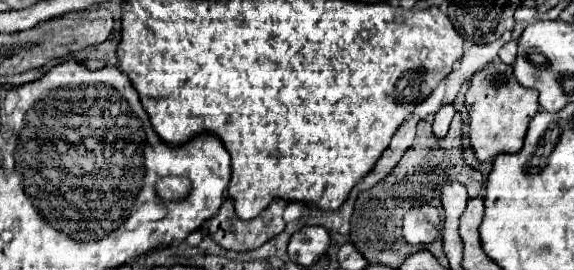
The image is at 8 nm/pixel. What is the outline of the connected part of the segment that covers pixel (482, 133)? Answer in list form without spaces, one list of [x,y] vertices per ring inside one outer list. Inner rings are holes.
[[[500,60],[484,66],[472,76],[464,102],[468,106],[470,116],[470,148],[474,150],[478,162],[490,162],[492,158],[504,152],[516,154],[524,144],[528,122],[540,110],[538,94],[534,94],[534,90],[526,90],[524,86],[520,86],[514,78],[512,66]]]

